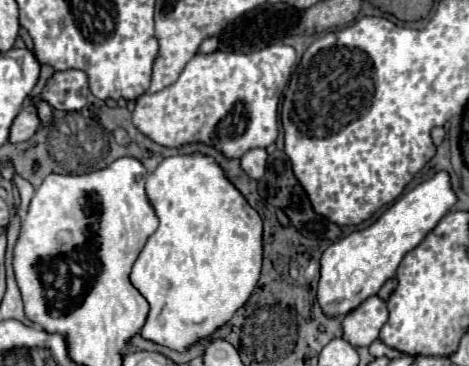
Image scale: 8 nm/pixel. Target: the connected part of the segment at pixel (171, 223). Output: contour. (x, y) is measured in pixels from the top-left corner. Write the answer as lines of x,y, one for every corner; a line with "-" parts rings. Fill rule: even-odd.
207,154
167,156
147,176
147,198
157,212
159,228
147,238
131,270
133,286
147,298
151,310
141,336
171,350
187,350
193,342
209,338
249,300
263,264
263,222
255,208
239,194
225,170

